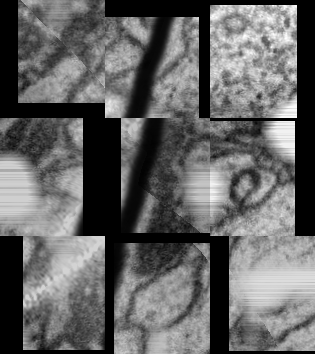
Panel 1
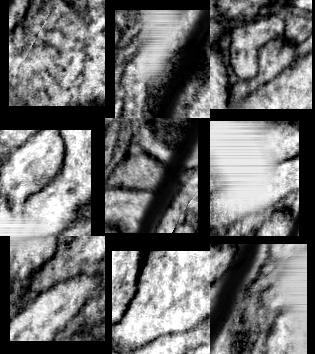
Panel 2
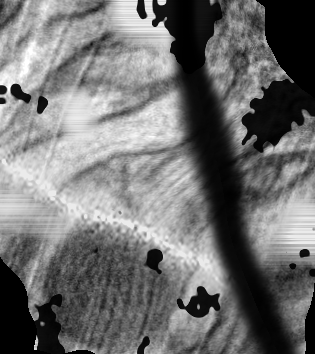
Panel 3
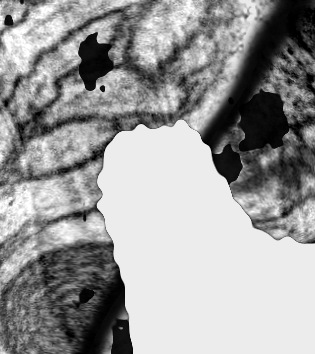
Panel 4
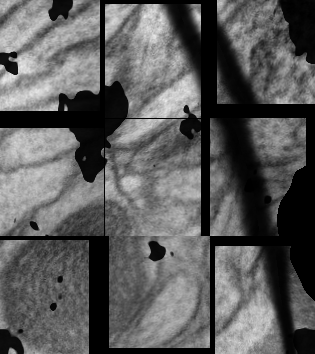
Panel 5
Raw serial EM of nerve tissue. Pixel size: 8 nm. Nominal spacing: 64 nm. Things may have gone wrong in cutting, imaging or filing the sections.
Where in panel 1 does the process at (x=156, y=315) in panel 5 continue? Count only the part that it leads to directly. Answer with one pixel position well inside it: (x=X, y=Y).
(x=166, y=299)

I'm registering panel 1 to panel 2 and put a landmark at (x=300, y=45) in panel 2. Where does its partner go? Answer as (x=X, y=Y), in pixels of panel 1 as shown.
(x=267, y=174)

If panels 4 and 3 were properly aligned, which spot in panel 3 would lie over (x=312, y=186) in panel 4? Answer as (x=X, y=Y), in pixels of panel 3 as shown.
(x=256, y=190)

